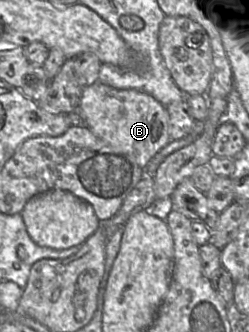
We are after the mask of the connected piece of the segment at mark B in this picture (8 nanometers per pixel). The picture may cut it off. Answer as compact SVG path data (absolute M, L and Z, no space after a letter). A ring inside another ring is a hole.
M96 81L83 89L79 113L94 135L133 158L142 168L172 140L166 107L142 91L116 89Z

